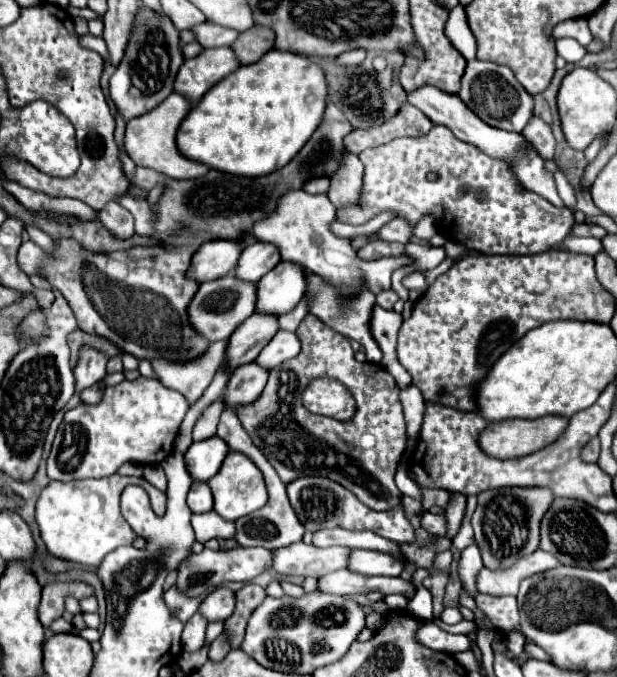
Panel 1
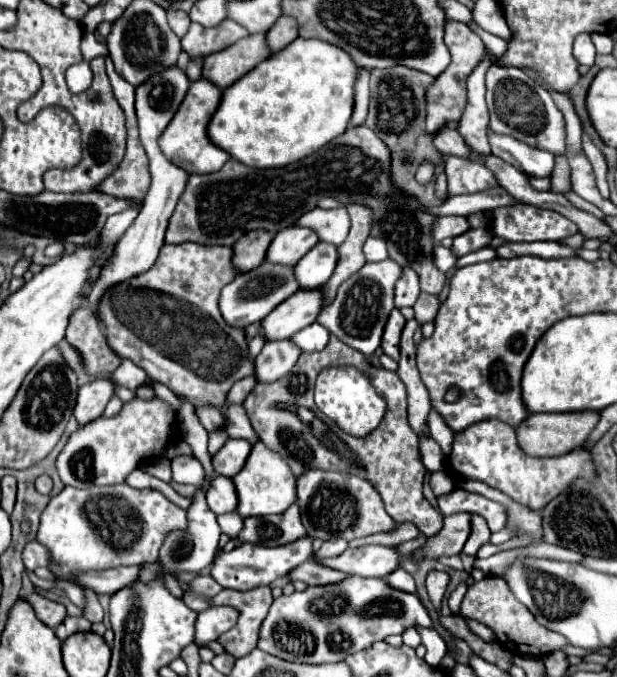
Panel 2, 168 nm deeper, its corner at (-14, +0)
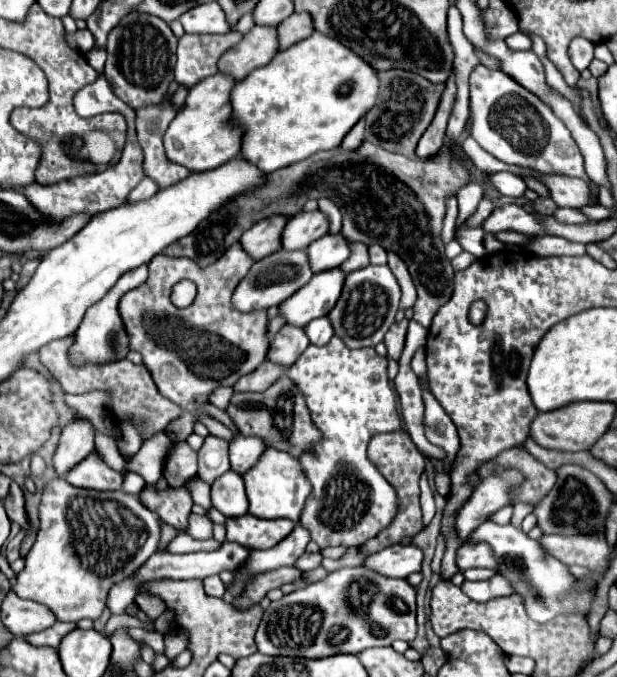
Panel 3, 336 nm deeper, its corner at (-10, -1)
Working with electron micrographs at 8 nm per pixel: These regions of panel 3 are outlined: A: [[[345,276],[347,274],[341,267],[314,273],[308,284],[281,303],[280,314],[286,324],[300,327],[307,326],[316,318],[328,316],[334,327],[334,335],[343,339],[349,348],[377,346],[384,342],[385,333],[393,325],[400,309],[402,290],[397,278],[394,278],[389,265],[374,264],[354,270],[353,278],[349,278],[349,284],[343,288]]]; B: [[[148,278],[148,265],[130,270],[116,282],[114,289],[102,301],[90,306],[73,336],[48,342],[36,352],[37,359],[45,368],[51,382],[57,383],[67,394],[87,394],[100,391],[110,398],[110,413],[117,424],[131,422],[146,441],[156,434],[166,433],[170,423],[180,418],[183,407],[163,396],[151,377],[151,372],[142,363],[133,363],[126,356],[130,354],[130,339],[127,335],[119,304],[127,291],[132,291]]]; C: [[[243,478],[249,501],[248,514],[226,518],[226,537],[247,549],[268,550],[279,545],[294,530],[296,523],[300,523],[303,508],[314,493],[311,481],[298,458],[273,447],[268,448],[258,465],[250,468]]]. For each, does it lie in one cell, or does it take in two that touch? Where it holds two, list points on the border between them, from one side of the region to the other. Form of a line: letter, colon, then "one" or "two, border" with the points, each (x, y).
A: two, border (343, 288), (335, 302), (328, 315)
B: two, border (73, 336), (67, 349), (67, 362), (77, 368), (125, 358)
C: two, border (248, 513), (261, 518), (287, 518), (295, 523)

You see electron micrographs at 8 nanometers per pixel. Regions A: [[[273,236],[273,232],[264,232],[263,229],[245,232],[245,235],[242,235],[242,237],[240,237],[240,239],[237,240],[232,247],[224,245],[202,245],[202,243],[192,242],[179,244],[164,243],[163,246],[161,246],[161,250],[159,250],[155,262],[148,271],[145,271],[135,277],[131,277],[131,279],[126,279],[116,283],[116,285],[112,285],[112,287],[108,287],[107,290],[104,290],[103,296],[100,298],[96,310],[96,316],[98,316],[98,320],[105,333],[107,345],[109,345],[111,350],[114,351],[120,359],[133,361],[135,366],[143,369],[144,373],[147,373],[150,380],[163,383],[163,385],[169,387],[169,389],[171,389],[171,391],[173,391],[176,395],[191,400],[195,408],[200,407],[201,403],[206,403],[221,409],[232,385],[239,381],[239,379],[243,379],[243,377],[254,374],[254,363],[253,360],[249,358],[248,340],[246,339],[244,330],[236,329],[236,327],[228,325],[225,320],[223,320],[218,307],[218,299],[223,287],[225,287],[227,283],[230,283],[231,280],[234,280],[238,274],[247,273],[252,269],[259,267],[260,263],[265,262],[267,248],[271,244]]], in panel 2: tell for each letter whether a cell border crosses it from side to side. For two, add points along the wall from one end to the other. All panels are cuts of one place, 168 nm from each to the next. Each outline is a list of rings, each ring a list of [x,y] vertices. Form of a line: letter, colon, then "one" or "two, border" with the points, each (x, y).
A: two, border (232, 247), (230, 262), (238, 273)

